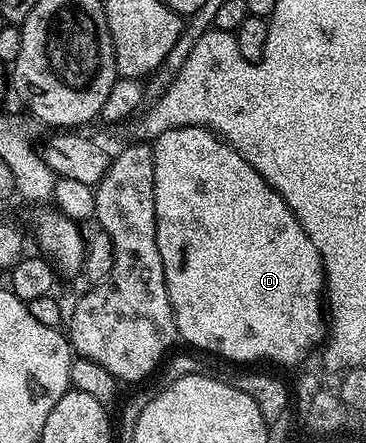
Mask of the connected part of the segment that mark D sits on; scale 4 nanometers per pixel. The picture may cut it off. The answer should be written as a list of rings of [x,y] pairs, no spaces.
[[[200,126],[173,128],[154,139],[153,184],[155,185],[155,207],[157,208],[157,248],[161,252],[161,264],[165,268],[165,284],[175,317],[178,337],[183,338],[196,351],[206,351],[234,364],[238,358],[283,358],[283,362],[295,362],[303,355],[303,350],[319,338],[319,302],[325,298],[325,275],[323,261],[313,248],[313,240],[301,228],[293,212],[281,200],[276,190],[259,175],[227,142]]]

